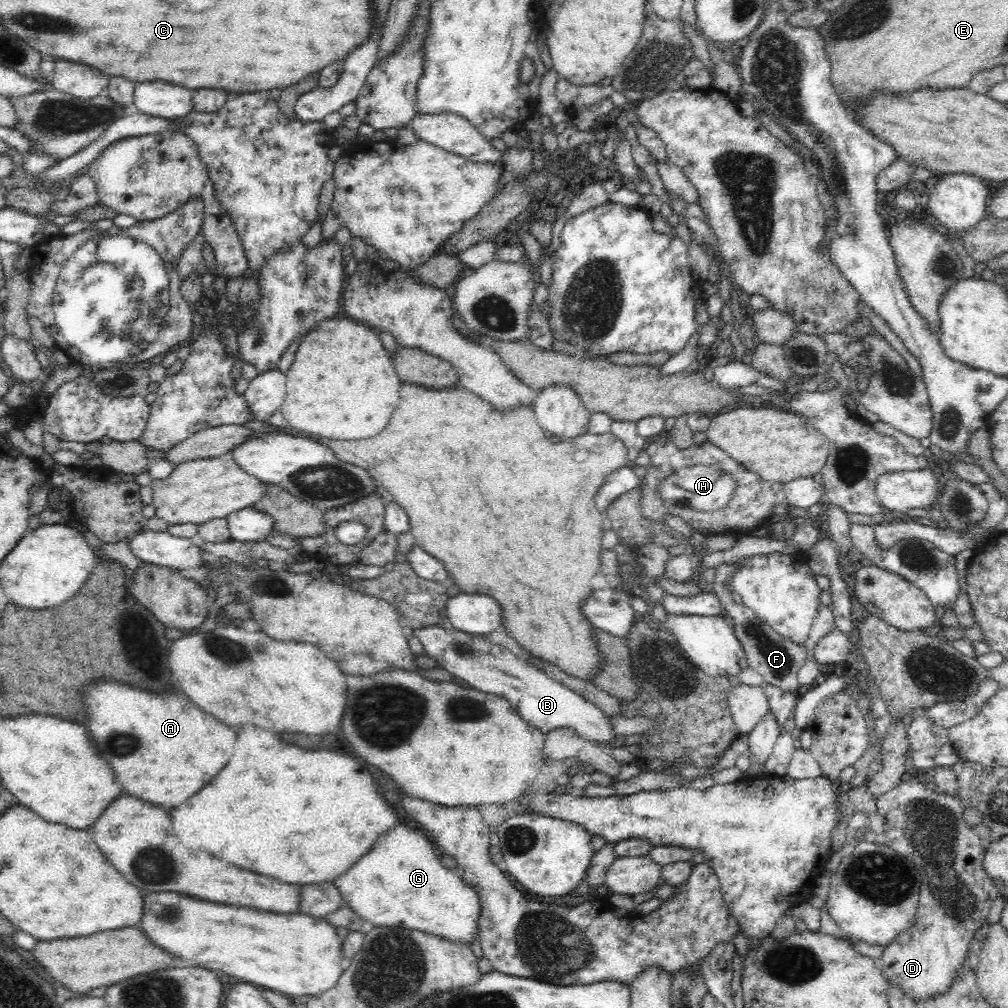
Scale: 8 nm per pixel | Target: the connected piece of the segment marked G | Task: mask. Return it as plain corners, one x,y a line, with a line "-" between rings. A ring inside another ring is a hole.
395,826
334,883
346,906
363,918
366,927
404,927
470,947
479,941
481,906
478,893
462,880
455,869
442,865
440,856
436,856
440,854
439,850
434,850
436,845
424,836
423,832
408,830
406,826

